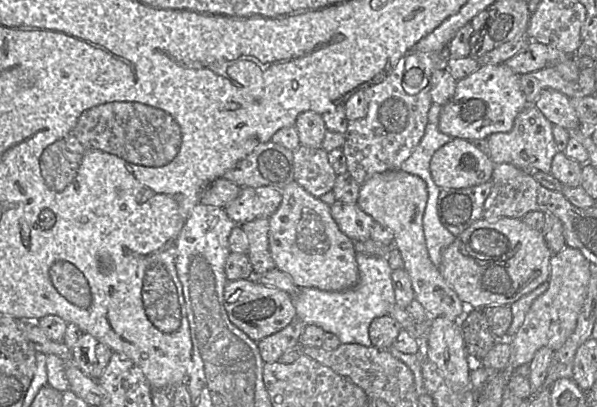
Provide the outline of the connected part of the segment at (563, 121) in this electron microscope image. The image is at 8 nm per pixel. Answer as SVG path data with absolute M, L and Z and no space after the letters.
M545 89L533 105L553 126L560 126L567 131L573 131L581 127L570 99L561 92Z

